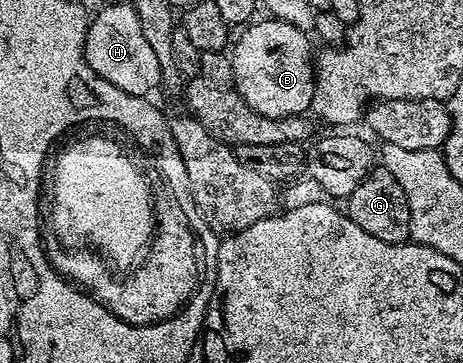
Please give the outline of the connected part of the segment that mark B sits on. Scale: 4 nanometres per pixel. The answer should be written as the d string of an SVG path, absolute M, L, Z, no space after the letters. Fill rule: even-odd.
M263 19L249 23L236 49L231 49L234 90L255 112L270 118L307 113L314 94L314 51L308 45L309 33L281 20Z

